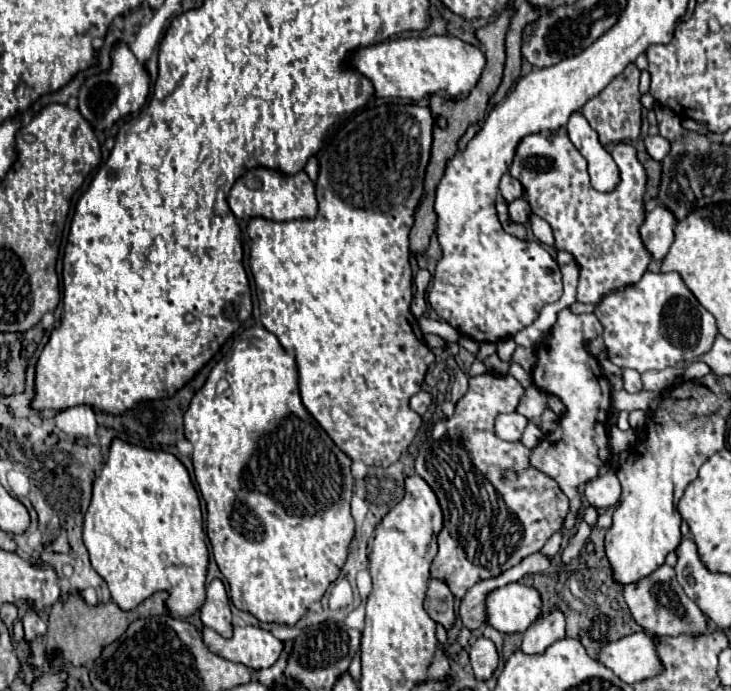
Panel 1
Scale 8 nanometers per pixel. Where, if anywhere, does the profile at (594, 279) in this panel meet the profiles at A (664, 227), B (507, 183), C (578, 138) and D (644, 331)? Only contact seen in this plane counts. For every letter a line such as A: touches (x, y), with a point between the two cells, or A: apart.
A: touches (641, 240)
B: touches (520, 182)
C: touches (587, 164)
D: touches (640, 277)

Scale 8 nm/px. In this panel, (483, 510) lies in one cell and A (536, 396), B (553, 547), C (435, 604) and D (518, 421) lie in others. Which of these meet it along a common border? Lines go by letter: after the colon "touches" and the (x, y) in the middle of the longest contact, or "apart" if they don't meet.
A: touches (519, 399)
B: touches (551, 536)
C: touches (446, 586)
D: touches (496, 433)

